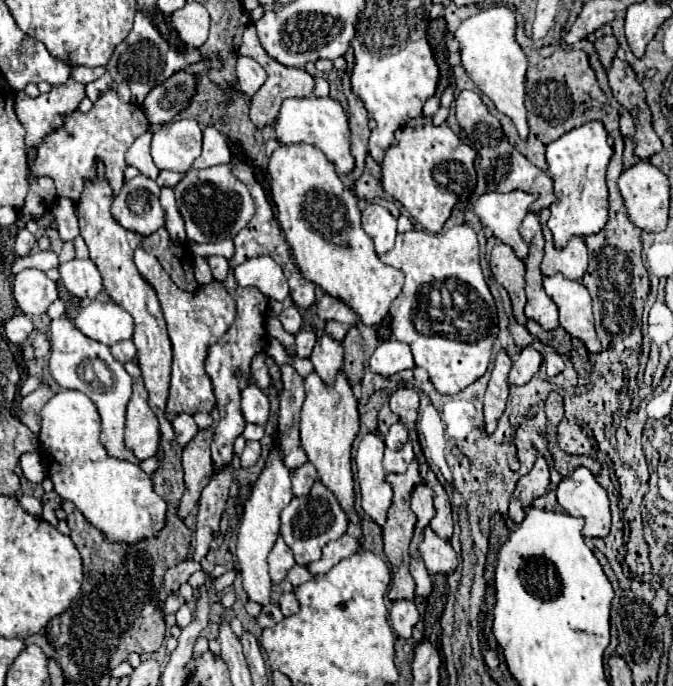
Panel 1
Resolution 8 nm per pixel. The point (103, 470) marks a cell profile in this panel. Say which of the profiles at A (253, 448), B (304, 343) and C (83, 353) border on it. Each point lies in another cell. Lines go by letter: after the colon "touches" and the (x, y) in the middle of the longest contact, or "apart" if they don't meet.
A: apart
B: apart
C: touches (100, 424)

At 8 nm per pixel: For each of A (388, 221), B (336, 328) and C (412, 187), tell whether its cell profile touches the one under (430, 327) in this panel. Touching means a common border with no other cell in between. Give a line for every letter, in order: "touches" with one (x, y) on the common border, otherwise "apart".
A: touches (391, 248)
B: apart
C: touches (431, 231)

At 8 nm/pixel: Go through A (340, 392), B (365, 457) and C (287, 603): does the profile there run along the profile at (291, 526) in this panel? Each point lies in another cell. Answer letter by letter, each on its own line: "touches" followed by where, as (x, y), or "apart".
A: touches (335, 497)
B: apart
C: apart

